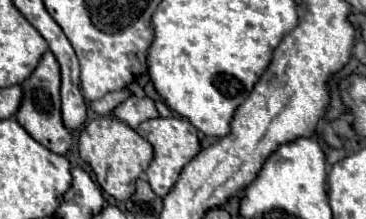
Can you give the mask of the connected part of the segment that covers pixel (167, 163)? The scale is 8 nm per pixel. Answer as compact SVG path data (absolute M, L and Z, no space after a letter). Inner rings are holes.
M157 118L157 120L147 120L145 124L141 124L137 128L137 132L153 146L155 156L145 172L145 180L151 184L153 192L157 196L167 196L171 192L171 188L175 186L181 170L185 168L185 164L189 164L201 150L201 140L199 140L199 132L197 128L185 120L185 118Z

